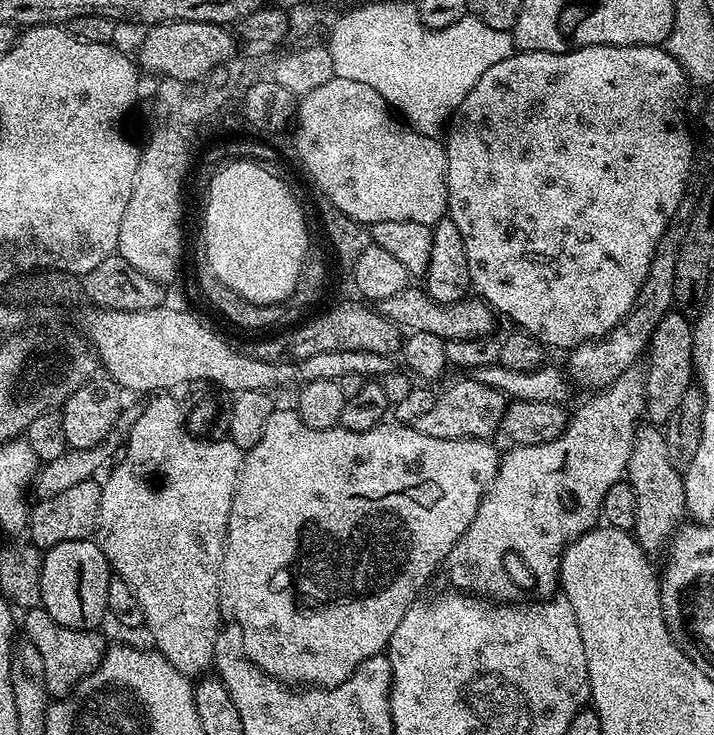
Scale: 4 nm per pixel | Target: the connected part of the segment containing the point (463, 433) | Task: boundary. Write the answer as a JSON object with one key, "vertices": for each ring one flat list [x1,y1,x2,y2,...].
{"vertices":[[471,378,452,384,444,393,436,396,431,410,418,418,415,427,422,434,430,434,430,438,454,438,455,440,487,440,493,439,495,432,501,431,500,423,504,411,508,409,510,400,498,390,486,386]]}

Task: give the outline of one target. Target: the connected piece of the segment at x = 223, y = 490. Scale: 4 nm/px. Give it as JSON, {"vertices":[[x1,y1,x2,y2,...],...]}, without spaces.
{"vertices":[[153,395,149,399,152,401,140,408,140,416,130,430,127,443,122,449,122,455,115,461,116,469,113,467,104,482,100,484,100,505,98,506,98,522,94,539,99,544,102,554,106,554,109,569,119,579,124,580,126,586,130,586,130,590,134,590,134,598,138,598,138,602,142,606,143,627,148,628,149,634,152,635,153,642,151,641,151,643,154,645,155,651,161,652,166,658,166,662,170,662,170,666,174,666,174,670,178,670,183,676,196,678,213,667,212,655,214,654,216,633,222,627,220,567,224,561,224,539,228,533,230,506,234,502,236,480,240,476,242,450,238,446,234,446,234,442,230,439,214,440,192,436,185,428,185,409,183,407,180,409,179,402,172,396,175,395]]}

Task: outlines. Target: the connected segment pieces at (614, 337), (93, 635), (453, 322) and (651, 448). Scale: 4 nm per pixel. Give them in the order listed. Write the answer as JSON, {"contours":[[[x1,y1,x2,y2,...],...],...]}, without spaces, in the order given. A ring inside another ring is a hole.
{"contours":[[[684,199,680,204,680,209,676,211,675,219,680,222,673,222,668,225,668,229,662,234,660,244,656,247,654,258,650,262,650,270,646,274,646,282,636,299,636,305,629,312,628,317,614,330,610,330,604,336,599,336,597,340,587,340,585,344,571,349,567,353,568,364,566,372,573,381,576,380,588,390,599,390,608,387,618,374,622,374,627,368,633,367,636,360,641,359,642,353,648,347,648,341,652,331,656,328,657,322,674,308,674,269,678,267,678,250,682,246,682,238,686,234,686,221,692,216,694,207,691,199]],[[43,606,27,609,23,616,27,643,36,646,38,654,42,654,44,681,53,697,67,696,71,689,103,662,106,643,99,636,99,631,62,626,50,618]],[[409,286,398,290,398,294,390,294,390,298,382,298,378,302,378,311,400,330,408,328,409,333,438,334,438,338,445,341,487,336,493,331,492,327,497,320,492,309,479,298,465,298,453,304,439,304,431,300,428,293,420,286,416,288]],[[644,422,637,427,634,446,630,450,626,479,631,484,638,502,638,514,632,527,636,541,646,553,663,553,684,520,686,490,681,469,671,462,666,452,666,438,657,425]]]}

